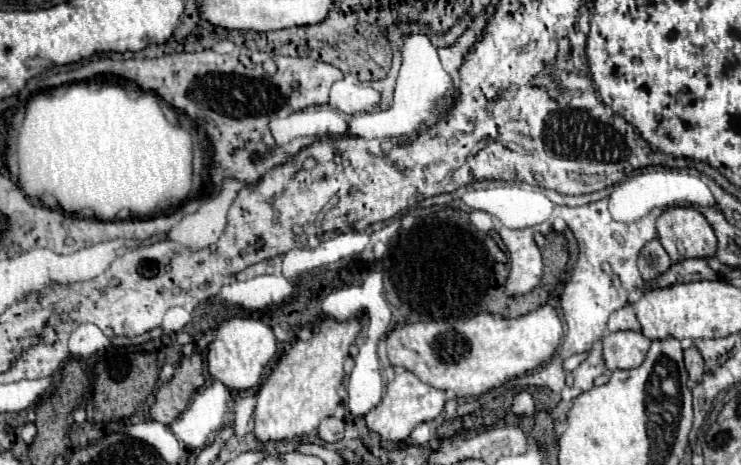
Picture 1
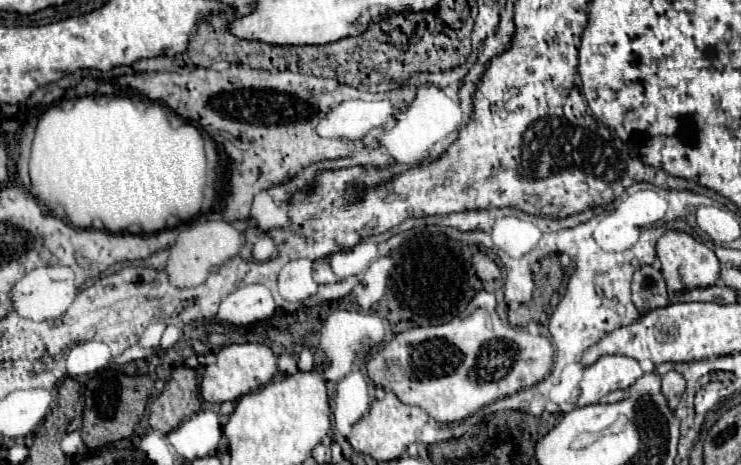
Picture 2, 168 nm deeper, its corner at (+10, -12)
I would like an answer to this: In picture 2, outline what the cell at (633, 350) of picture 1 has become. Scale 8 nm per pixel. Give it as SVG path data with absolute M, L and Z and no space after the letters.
M602 356L584 370L580 380L580 394L574 406L598 404L602 396L612 390L628 390L644 372L638 360L628 356Z

